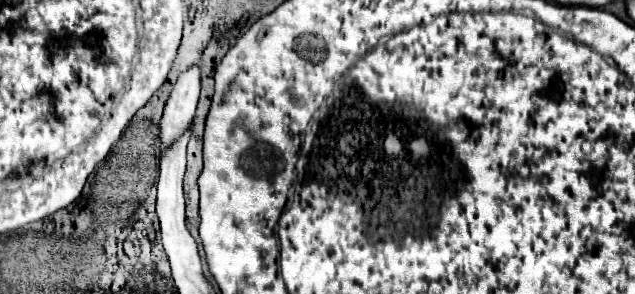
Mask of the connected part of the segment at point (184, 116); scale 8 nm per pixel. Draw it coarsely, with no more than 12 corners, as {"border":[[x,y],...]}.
{"border":[[200,66],[178,76],[160,120],[162,146],[192,122]]}

